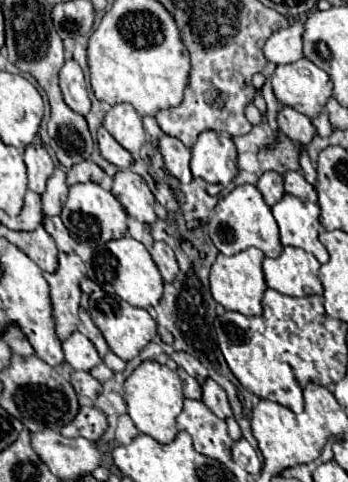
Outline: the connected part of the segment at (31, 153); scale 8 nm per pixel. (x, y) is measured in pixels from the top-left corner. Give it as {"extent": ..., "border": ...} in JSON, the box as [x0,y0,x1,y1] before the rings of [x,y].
{"extent":[23,145,53,195],"border":[[[43,145],[27,147],[23,157],[25,157],[27,173],[29,173],[29,189],[41,195],[45,191],[47,179],[53,173],[53,161],[51,161],[49,153],[43,149]]]}

